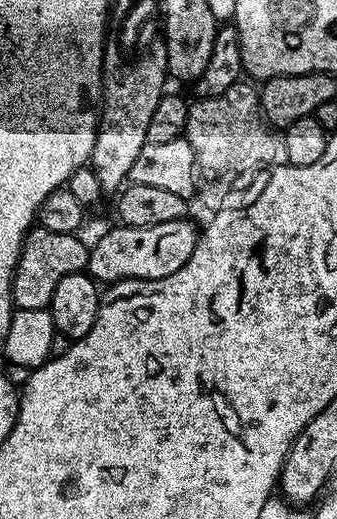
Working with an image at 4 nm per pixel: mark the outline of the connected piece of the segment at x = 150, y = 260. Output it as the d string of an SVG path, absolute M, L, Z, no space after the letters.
M184 218L177 222L161 222L161 226L114 226L94 245L87 254L86 271L92 280L103 286L119 280L160 280L169 274L177 274L193 254L199 240L200 229Z

